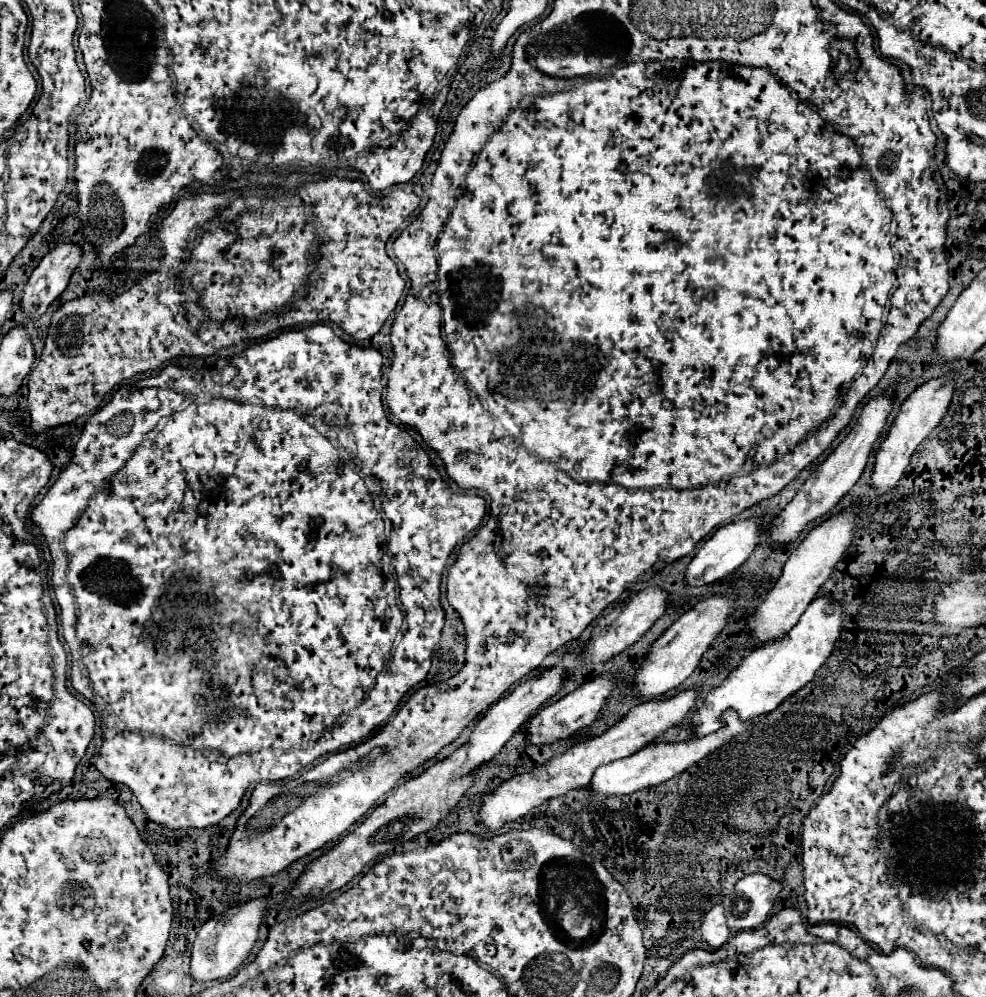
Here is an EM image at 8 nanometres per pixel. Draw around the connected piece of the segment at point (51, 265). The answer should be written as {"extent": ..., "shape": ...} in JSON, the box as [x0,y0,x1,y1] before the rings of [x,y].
{"extent":[20,243,82,319],"shape":[[[72,243],[56,245],[32,271],[28,283],[22,289],[20,309],[38,319],[48,311],[52,301],[68,287],[70,275],[82,257],[82,249]]]}

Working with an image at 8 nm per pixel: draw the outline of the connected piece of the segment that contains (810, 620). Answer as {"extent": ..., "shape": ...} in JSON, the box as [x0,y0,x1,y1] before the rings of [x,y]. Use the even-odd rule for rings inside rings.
{"extent":[690,597,844,737],"shape":[[[816,597],[784,639],[758,647],[754,653],[744,657],[742,663],[718,687],[710,689],[700,709],[696,709],[690,717],[692,737],[710,735],[722,729],[722,713],[728,709],[734,709],[742,721],[750,721],[758,715],[774,711],[784,699],[788,699],[812,681],[814,673],[830,657],[834,643],[838,641],[842,631],[844,615],[840,605],[832,605],[832,599],[828,597]]]}

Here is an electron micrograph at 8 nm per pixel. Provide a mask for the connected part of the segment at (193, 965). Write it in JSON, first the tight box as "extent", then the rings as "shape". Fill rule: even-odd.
{"extent":[190,901,268,981],"shape":[[[248,901],[242,905],[230,907],[226,913],[214,915],[208,919],[192,945],[190,953],[190,975],[194,981],[214,981],[214,979],[226,979],[230,977],[238,967],[244,965],[248,953],[252,951],[256,939],[258,939],[258,927],[262,919],[266,917],[268,907],[264,901]]]}

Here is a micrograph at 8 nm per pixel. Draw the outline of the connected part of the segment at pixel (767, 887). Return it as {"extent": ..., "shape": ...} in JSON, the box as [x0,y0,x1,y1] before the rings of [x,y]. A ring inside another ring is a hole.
{"extent":[722,873,782,931],"shape":[[[762,873],[742,877],[722,899],[728,927],[732,931],[748,931],[762,925],[780,889],[782,885],[778,881]]]}

